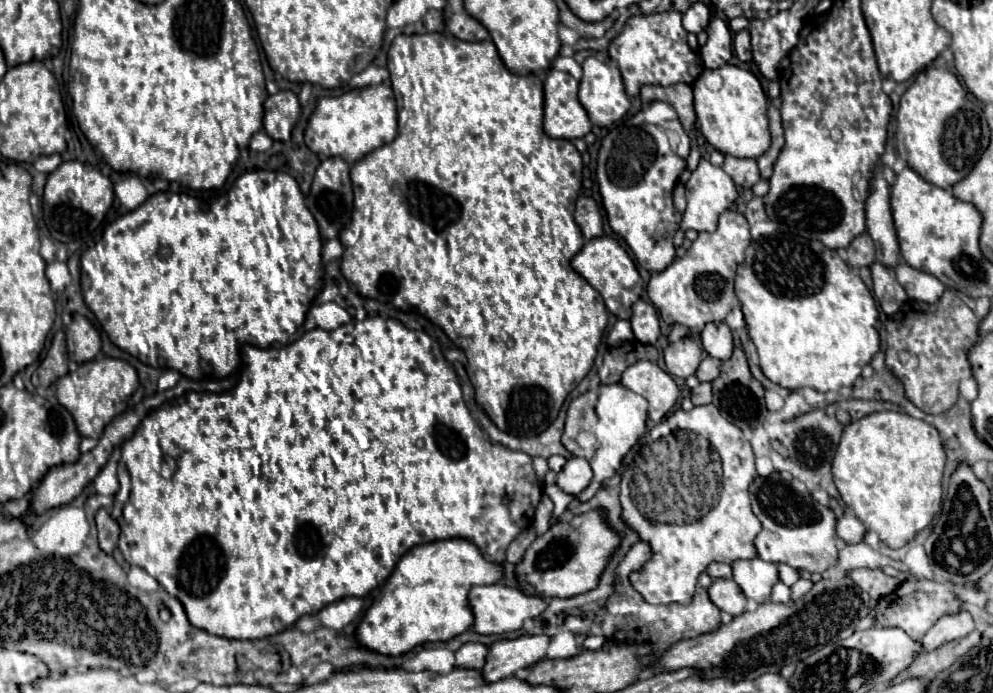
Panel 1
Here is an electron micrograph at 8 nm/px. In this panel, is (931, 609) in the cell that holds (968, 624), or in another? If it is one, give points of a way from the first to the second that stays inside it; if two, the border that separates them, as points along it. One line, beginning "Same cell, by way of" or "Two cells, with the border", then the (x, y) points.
Two cells, with the border (920, 641), (941, 616), (954, 614), (963, 609)

